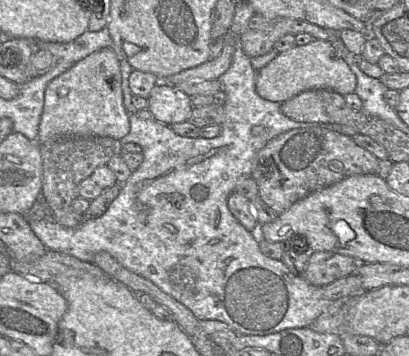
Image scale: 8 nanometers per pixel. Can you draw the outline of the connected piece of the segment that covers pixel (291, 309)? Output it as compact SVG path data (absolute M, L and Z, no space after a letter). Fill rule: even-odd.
M236 40L236 49L228 70L222 74L218 80L221 83L222 91L226 95L226 102L224 104L225 115L224 122L221 124L221 133L214 138L190 138L177 135L169 125L156 121L155 119L142 120L139 119L135 113L137 109L132 104L133 93L129 87L129 76L134 70L131 65L125 61L120 60L120 70L122 76L122 91L123 91L123 104L128 111L130 121L129 133L121 138L119 141L122 145L133 142L142 147L143 161L141 165L132 171L129 179L122 185L119 194L111 202L106 212L96 218L85 220L77 228L68 228L59 225L52 219L34 220L29 221L29 226L37 236L37 238L44 244L48 250L64 253L78 258L81 261L91 263L94 255L99 251L106 251L111 254L123 267L141 275L142 277L152 281L163 292L172 296L174 299L186 306L198 320L218 320L228 324L237 334L242 335L269 335L271 333L280 332L289 328L303 328L310 326L319 316L324 314L325 308L330 303L323 297L322 288L311 285L308 283L303 275L293 274L287 268L282 260L272 259L262 253L259 245L259 237L257 233L248 231L231 213L227 206L228 197L237 190L240 182L251 176L253 170L254 159L257 153L274 137L296 128L305 127L320 127L318 124L308 122L298 122L285 116L281 112L281 105L278 102L271 102L261 98L255 88L255 79L257 71L252 67L250 58L248 58L238 40ZM261 125L266 128L263 136L254 136L251 133L253 126Z

